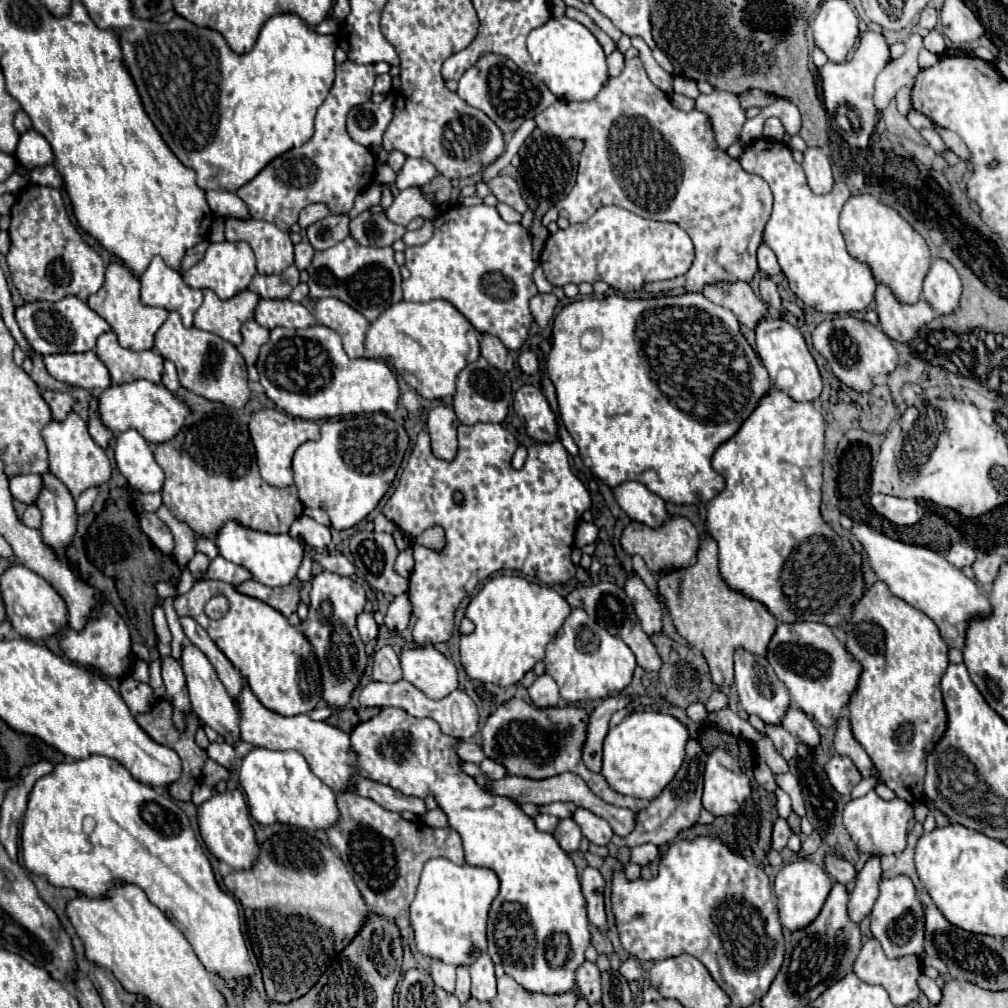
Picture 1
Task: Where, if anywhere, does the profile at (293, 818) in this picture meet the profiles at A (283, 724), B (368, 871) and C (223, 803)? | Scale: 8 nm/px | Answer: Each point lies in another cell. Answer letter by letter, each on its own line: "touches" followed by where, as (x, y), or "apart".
A: touches (304, 759)
B: touches (338, 813)
C: touches (245, 801)

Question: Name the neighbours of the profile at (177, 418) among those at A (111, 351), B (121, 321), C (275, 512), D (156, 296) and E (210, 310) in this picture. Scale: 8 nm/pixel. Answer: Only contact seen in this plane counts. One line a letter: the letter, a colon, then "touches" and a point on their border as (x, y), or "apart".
A: touches (137, 379)
B: apart
C: touches (170, 438)
D: apart
E: apart

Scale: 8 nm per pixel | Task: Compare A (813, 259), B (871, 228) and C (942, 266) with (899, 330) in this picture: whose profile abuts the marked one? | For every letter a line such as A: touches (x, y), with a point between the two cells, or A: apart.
A: touches (873, 293)
B: touches (896, 295)
C: touches (929, 304)

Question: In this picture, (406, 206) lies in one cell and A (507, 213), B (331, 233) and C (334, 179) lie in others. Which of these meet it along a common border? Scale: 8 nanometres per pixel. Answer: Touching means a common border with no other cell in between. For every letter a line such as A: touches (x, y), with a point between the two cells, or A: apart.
A: apart
B: apart
C: apart

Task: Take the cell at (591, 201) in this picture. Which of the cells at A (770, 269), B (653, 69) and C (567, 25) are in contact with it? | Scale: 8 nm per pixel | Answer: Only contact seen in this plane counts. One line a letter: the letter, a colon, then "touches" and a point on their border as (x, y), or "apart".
A: touches (756, 256)
B: touches (650, 78)
C: touches (585, 100)

